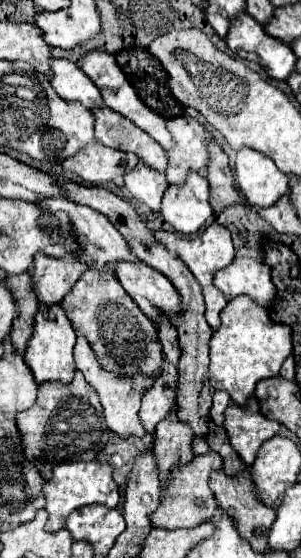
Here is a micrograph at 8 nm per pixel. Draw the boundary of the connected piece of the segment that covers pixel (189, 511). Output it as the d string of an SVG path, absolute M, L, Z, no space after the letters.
M214 451L206 453L206 455L196 455L192 459L190 465L180 467L178 471L174 471L174 483L170 483L170 487L166 487L166 495L162 495L162 503L160 503L160 511L156 511L152 515L152 523L154 527L166 527L166 529L190 529L196 527L204 521L210 521L218 509L218 503L214 499L214 493L210 489L210 475L222 471L222 457Z

